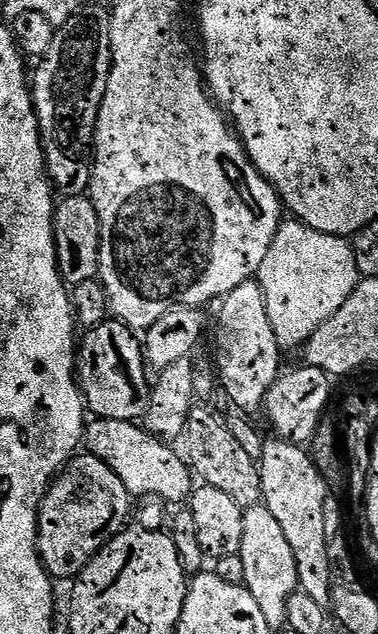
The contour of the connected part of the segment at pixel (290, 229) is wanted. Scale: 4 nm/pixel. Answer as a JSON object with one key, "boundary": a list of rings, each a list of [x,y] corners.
{"boundary":[[[297,220],[283,221],[272,240],[272,248],[268,248],[268,256],[264,256],[264,264],[260,264],[256,275],[259,288],[264,292],[264,304],[268,312],[268,324],[272,324],[272,332],[276,336],[283,351],[290,352],[305,347],[307,340],[339,310],[352,296],[352,292],[360,281],[356,268],[354,247],[345,237],[337,234],[325,234],[308,228]]]}

